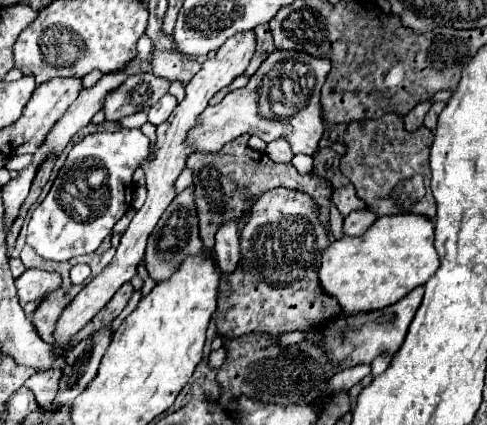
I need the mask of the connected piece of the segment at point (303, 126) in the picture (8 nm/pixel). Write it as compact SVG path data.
M274 51L250 77L244 89L228 93L216 107L202 113L202 125L190 133L190 145L196 151L214 153L236 137L248 133L270 143L284 137L294 153L314 155L324 133L320 89L330 71L330 59L312 57L302 51Z

